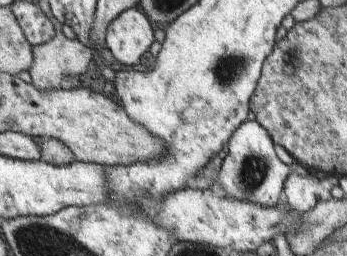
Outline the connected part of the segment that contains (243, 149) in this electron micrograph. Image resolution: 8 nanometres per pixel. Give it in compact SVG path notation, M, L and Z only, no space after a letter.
M248 120L240 124L235 135L227 143L229 152L223 160L218 180L226 196L237 200L246 200L263 206L273 206L282 191L282 183L286 183L290 175L290 167L286 167L274 153L270 134L256 120Z

